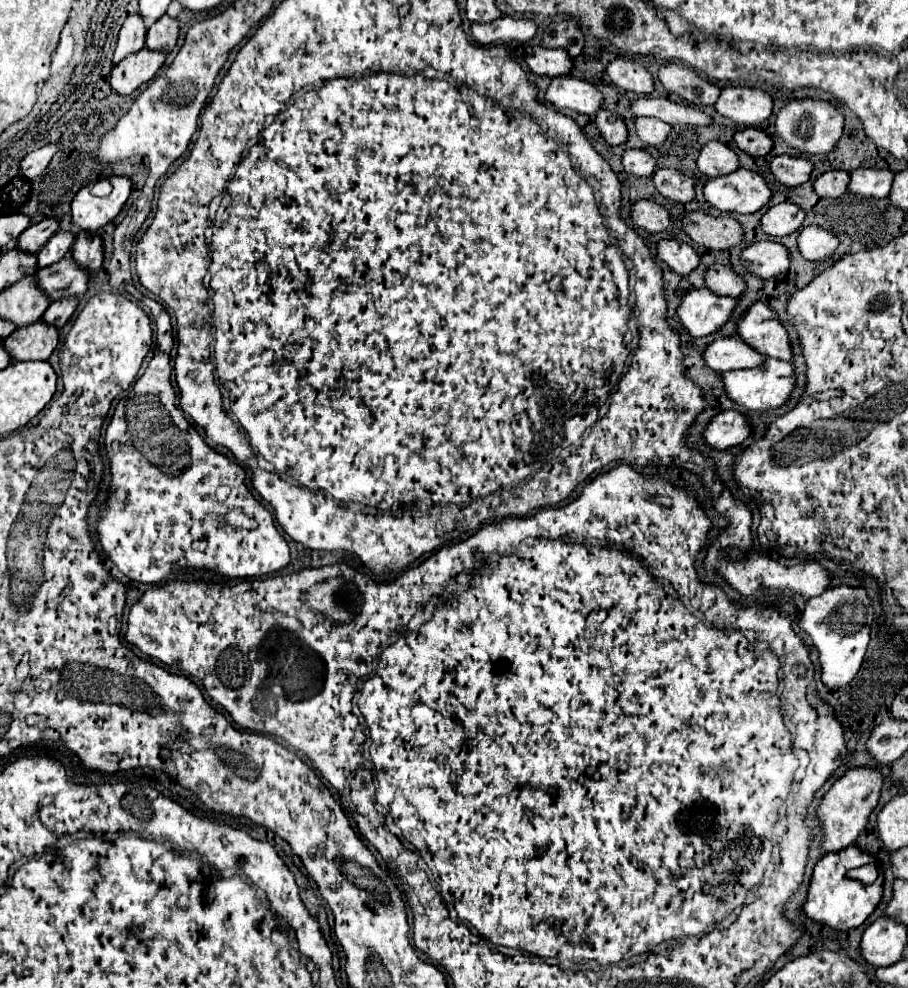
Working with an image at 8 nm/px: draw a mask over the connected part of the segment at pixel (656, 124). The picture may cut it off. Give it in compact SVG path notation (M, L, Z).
M636 118L634 126L636 126L638 138L646 146L660 146L666 140L666 136L672 128L672 126L668 126L666 122L658 120L658 118Z

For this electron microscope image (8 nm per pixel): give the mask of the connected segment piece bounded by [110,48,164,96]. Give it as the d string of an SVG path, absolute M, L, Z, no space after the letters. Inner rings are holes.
M142 48L142 52L136 52L134 56L122 60L122 64L118 64L118 68L112 70L110 86L120 96L128 96L138 86L146 84L162 64L164 64L164 54Z

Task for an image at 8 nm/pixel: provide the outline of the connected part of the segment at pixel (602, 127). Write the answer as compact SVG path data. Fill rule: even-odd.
M600 110L596 116L596 128L600 132L600 136L610 144L610 146L618 146L626 142L626 126L622 122L620 116L608 112L608 110Z

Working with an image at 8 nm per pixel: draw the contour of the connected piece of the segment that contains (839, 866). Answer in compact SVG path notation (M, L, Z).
M852 846L846 848L842 852L834 852L834 854L826 854L822 856L812 872L810 878L810 886L808 886L808 894L806 900L802 904L802 914L822 926L828 926L832 930L850 930L860 926L876 908L876 904L880 902L882 896L882 876L878 876L878 880L870 886L856 882L856 880L846 880L846 870L850 868L858 868L864 864L874 862L874 858L868 852L862 852L860 848Z

